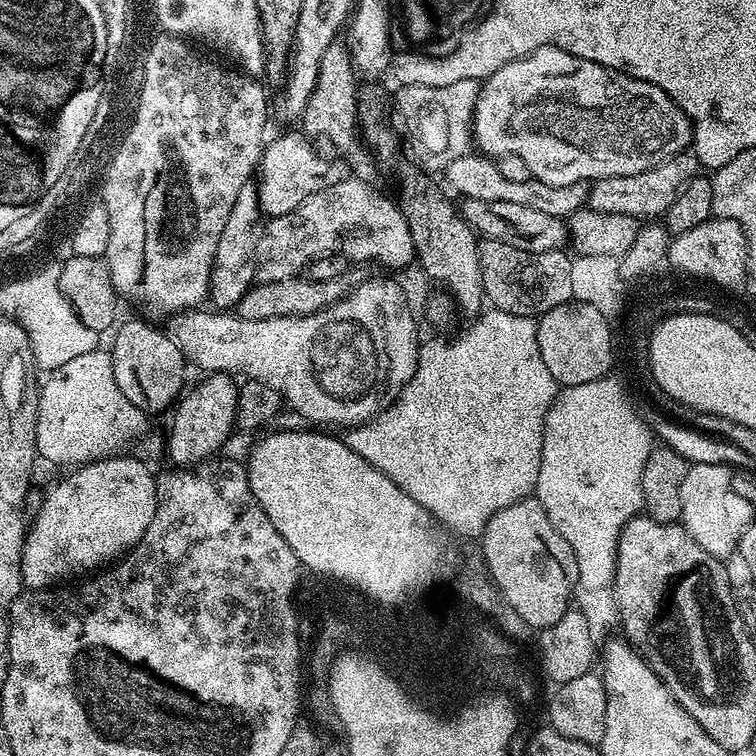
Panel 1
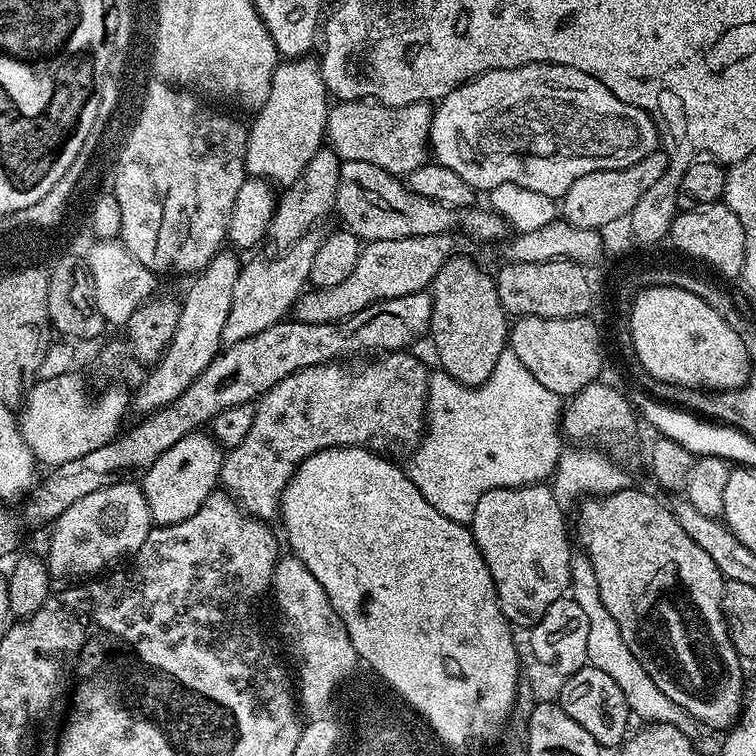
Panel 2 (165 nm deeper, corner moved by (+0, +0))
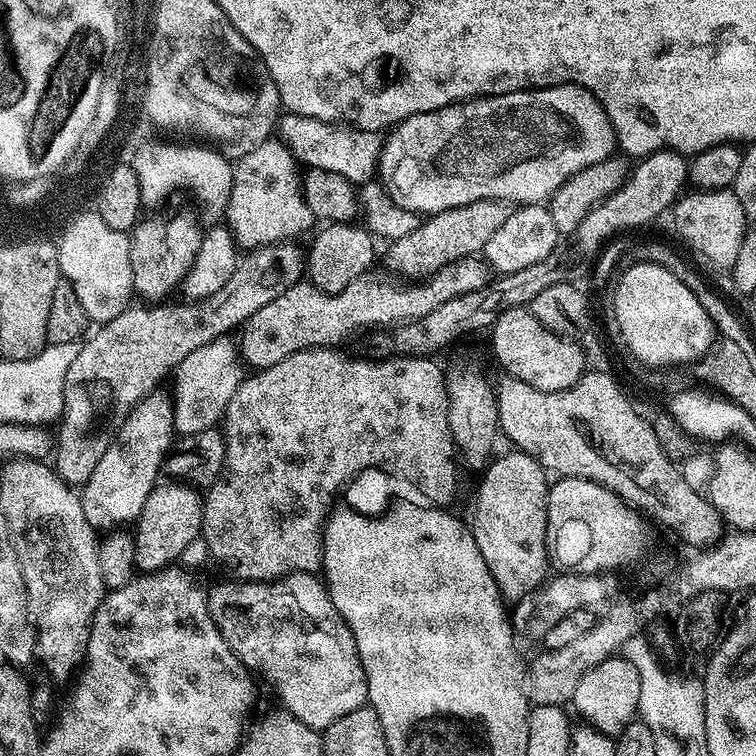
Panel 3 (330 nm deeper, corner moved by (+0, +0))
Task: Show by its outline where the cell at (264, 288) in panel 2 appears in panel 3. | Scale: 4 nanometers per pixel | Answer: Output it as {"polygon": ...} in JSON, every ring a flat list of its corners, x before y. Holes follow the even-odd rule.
{"polygon":[[225,334,206,342,206,346,198,346,198,350,186,354,186,358,175,365,174,428,177,433,197,433,223,421,230,398,246,378,246,368,237,341,230,337]]}

